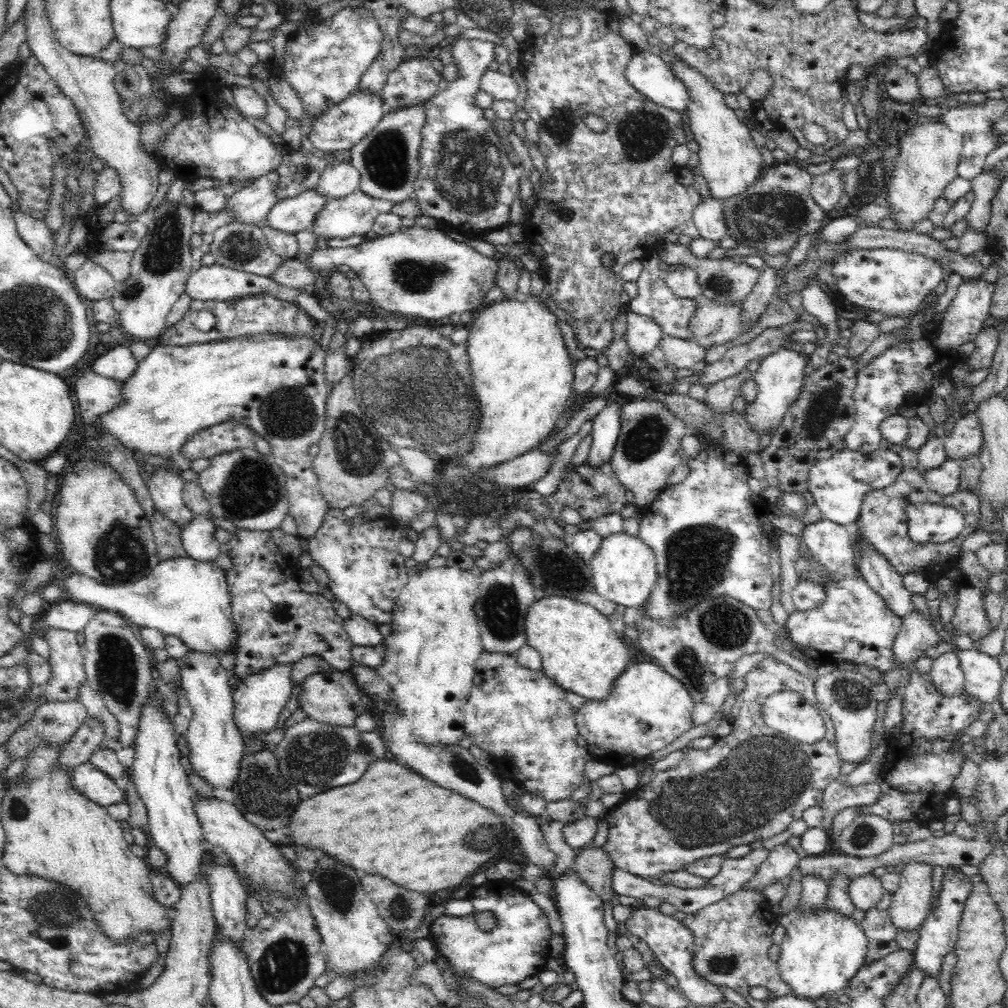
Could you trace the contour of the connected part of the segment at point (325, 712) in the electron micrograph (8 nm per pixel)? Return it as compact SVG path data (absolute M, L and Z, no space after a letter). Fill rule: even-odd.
M330 670L304 678L299 692L298 709L305 713L305 718L317 723L325 723L332 727L354 727L356 718L369 710L360 689L345 672Z

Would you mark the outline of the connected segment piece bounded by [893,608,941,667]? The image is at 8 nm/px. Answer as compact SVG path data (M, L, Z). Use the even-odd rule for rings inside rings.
M912 608L912 612L902 617L901 629L893 646L895 662L906 667L910 662L916 661L924 650L935 648L940 642L930 616Z

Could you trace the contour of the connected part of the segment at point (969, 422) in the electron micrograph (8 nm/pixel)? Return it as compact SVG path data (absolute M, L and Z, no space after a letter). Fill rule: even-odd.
M975 414L960 417L952 433L944 439L946 454L959 462L964 456L979 454L982 440L983 430L979 418Z

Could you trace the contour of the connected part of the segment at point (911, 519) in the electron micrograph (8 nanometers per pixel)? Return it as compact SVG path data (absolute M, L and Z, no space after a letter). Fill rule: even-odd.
M945 504L910 505L907 515L910 539L919 545L949 542L965 524L963 514Z

